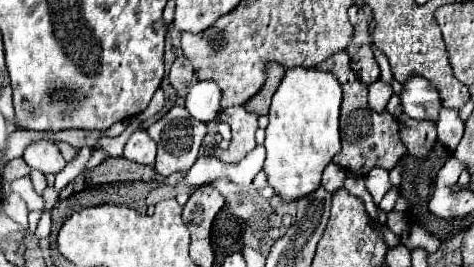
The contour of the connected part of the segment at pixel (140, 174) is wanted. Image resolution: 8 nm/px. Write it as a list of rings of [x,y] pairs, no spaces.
[[[105,158],[97,168],[79,174],[71,184],[67,184],[59,198],[69,198],[75,192],[81,192],[91,186],[109,184],[109,182],[133,182],[133,180],[157,180],[157,172],[151,166],[141,166],[127,158]]]

